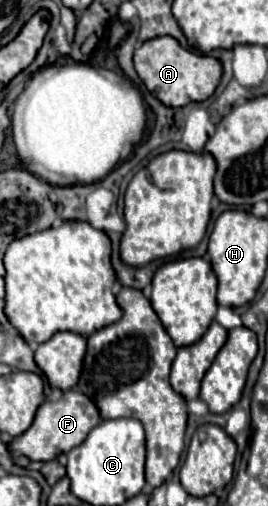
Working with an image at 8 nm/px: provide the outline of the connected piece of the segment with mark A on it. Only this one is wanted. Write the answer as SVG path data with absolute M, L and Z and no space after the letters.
M158 36L154 40L146 40L134 52L134 68L146 88L166 106L178 108L188 102L202 102L214 94L216 86L222 78L222 64L218 58L194 54L180 46L180 42L172 36Z

